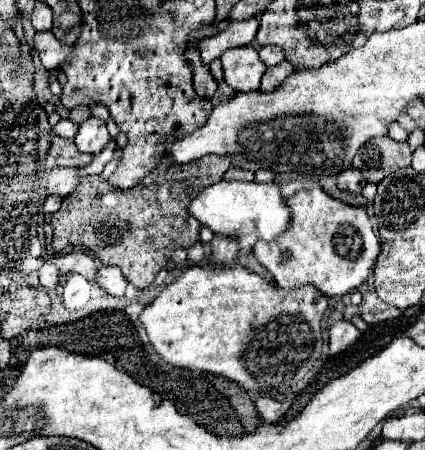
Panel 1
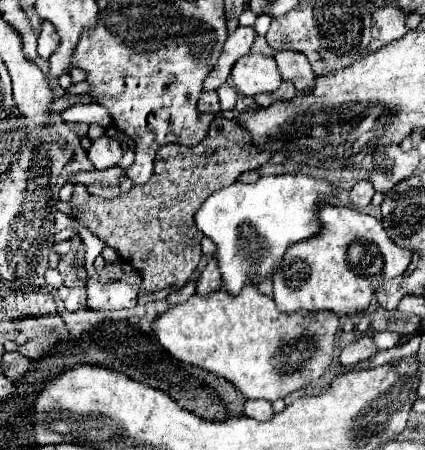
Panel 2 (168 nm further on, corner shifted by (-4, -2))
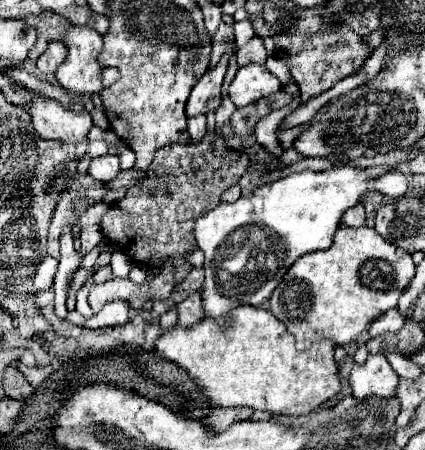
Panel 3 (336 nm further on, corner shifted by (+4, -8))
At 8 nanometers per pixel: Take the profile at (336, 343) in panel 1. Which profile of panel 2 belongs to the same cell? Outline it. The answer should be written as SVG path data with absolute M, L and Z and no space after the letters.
M364 334L364 336L360 336L354 344L346 346L346 348L342 350L342 354L340 354L340 364L346 366L346 368L352 368L352 366L356 366L356 364L360 364L360 362L364 362L364 360L370 360L372 356L376 356L376 352L378 352L378 348L376 348L374 340Z

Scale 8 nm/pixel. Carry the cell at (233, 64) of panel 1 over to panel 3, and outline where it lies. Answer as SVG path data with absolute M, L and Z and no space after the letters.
M264 64L240 66L230 82L228 96L236 106L246 106L280 90L278 78Z

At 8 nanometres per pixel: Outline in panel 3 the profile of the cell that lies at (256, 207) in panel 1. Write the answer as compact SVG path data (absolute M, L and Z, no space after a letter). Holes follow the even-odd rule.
M344 164L324 172L304 170L290 174L258 186L232 204L220 202L214 210L200 214L194 220L194 238L206 256L206 280L202 286L206 316L224 324L232 308L240 304L260 306L270 298L284 272L298 256L330 248L342 214L352 208L352 204L358 204L364 192L374 190L390 198L402 198L406 184L406 176L394 170L378 178L368 178L360 166ZM252 260L256 264L248 264Z

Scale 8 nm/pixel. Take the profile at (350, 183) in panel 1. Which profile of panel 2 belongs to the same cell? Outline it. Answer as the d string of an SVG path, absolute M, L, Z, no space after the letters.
M366 180L356 182L356 184L354 184L354 188L350 190L350 202L352 202L354 206L358 206L358 208L364 208L364 206L368 206L368 204L370 204L370 200L372 200L374 192L376 192L376 190L372 188L372 184L370 184L370 182L366 182Z

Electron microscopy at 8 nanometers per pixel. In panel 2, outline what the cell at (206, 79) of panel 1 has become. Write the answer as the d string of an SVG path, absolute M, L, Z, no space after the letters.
M202 92L198 100L198 110L204 114L218 114L220 112L220 102L216 92Z

